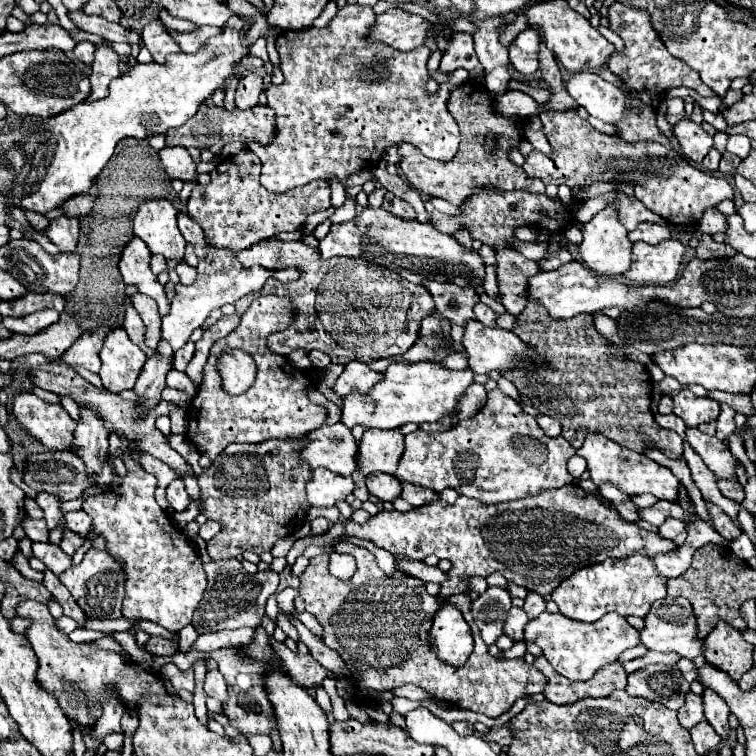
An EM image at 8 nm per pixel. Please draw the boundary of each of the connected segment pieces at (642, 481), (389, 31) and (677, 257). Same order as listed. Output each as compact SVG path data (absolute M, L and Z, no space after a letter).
M589 434L585 438L585 442L583 442L583 446L577 450L577 456L587 460L587 470L591 474L591 480L597 486L603 484L603 482L611 482L613 486L617 486L627 496L653 494L659 500L669 500L669 502L677 500L679 480L673 476L673 472L669 468L659 466L657 462L649 460L643 454L637 454L637 452L627 450L627 448L621 448L617 442L601 436L601 434Z
M391 8L377 16L369 42L383 42L395 50L409 52L421 44L425 44L429 34L429 24L425 18L405 12L401 8Z
M663 240L661 244L633 244L631 268L623 274L635 286L665 286L677 278L685 246L679 240Z

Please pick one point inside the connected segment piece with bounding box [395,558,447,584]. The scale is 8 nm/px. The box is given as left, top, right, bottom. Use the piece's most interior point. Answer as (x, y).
(420, 570)

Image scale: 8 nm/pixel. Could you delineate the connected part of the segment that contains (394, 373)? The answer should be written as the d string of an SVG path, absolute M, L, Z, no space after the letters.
M397 360L389 364L383 378L367 392L351 392L343 398L343 418L347 428L363 426L365 430L393 430L409 422L437 422L443 416L455 416L455 404L473 384L473 372L447 370L435 362L407 362Z

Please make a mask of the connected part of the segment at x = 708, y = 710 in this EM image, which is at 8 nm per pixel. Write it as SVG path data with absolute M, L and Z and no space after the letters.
M705 690L703 694L705 702L705 720L715 728L715 732L721 736L721 740L729 738L729 708L721 696L717 696L713 690Z

